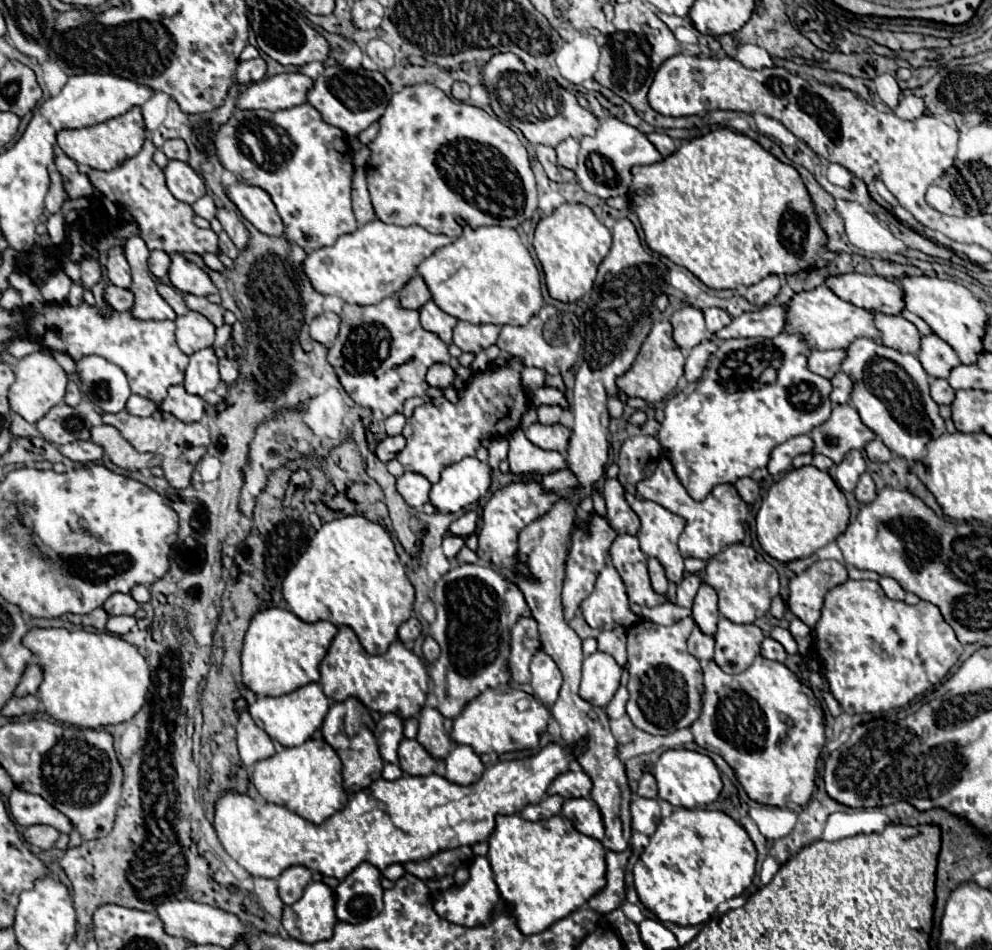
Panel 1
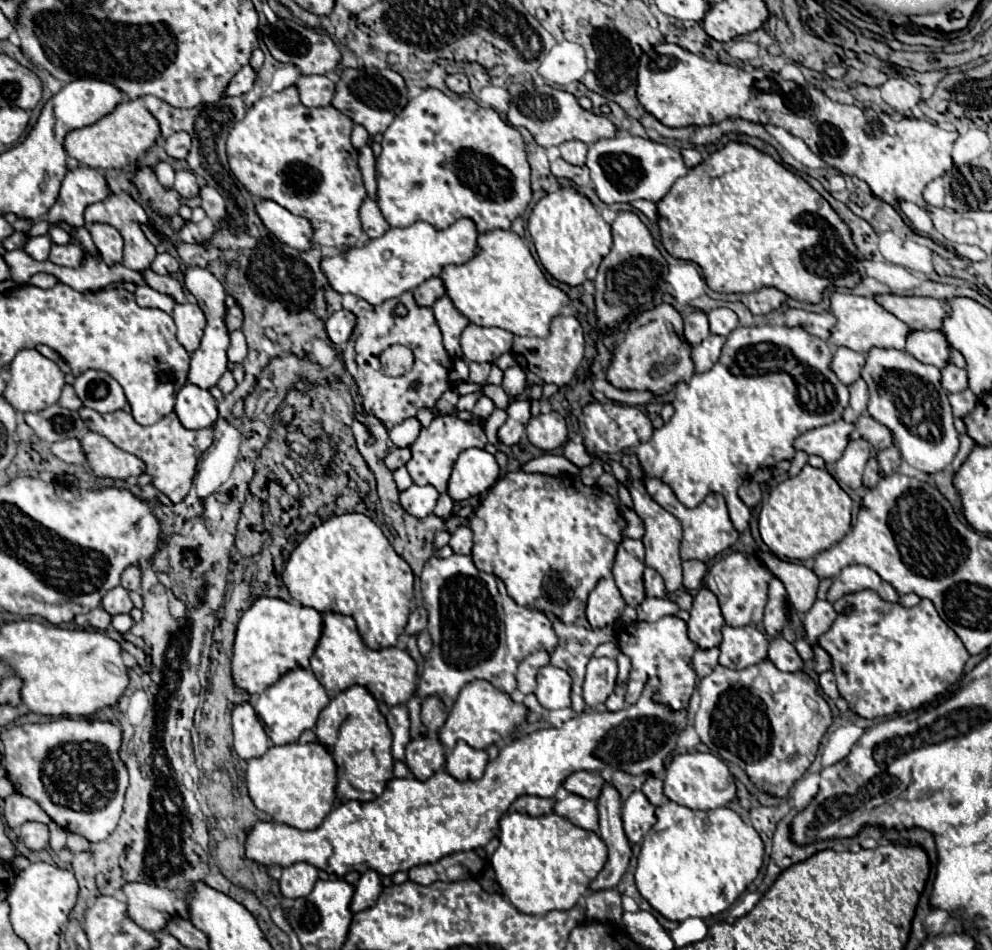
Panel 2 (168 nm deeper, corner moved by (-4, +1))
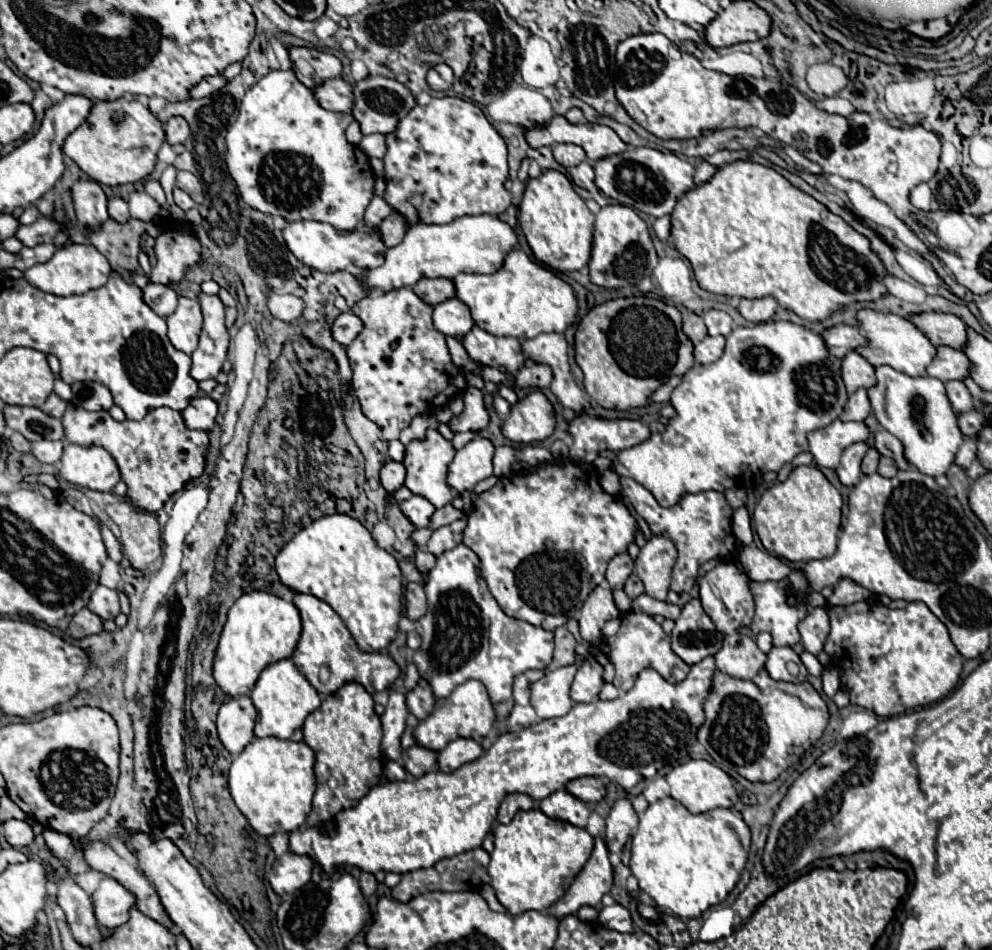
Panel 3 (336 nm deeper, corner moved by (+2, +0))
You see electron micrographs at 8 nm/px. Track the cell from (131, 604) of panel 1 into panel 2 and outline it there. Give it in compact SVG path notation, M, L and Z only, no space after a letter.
M121 586L109 590L103 596L103 608L113 616L113 614L129 614L133 608L133 602L129 598L129 592Z

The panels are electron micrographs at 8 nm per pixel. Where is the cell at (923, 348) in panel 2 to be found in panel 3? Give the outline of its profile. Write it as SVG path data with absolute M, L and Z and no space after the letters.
M935 347L935 359L927 365L927 375L937 377L941 381L963 379L969 375L969 359L963 351L955 351L953 347Z

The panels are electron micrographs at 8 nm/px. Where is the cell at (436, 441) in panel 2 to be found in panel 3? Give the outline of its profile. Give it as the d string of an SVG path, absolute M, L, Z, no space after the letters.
M431 429L425 433L425 439L413 439L407 449L405 449L405 459L403 465L407 469L407 477L405 477L405 487L415 493L421 495L425 499L429 499L435 507L443 507L447 503L451 503L453 493L451 487L447 485L445 477L447 477L447 467L451 463L451 459L455 457L455 447L449 439L445 439L437 429Z

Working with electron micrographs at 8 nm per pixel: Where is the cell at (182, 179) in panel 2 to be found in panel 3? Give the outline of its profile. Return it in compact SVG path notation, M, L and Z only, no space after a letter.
M175 187L175 189L173 189L173 199L175 199L175 203L177 203L183 211L187 211L187 209L195 207L193 199L191 199L183 189L179 189L179 187Z

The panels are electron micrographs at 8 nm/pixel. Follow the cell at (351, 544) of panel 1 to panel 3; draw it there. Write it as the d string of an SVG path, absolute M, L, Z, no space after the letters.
M335 513L299 531L277 555L275 571L293 593L313 595L331 605L345 621L361 651L381 651L397 635L403 575L387 551L353 517Z

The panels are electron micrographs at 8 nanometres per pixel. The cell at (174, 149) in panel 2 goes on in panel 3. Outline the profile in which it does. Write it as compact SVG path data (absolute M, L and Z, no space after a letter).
M171 117L167 123L165 123L165 135L167 135L167 143L171 145L179 145L179 143L185 143L187 137L189 137L189 125L183 117Z

